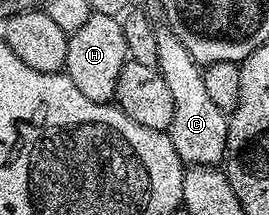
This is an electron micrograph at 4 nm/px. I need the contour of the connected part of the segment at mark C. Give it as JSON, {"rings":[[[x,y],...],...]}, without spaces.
{"rings":[[[157,27],[156,33],[158,75],[164,79],[166,86],[170,86],[170,94],[174,94],[174,118],[167,130],[169,138],[174,142],[174,150],[178,150],[178,158],[184,161],[185,165],[219,165],[228,150],[228,116],[218,110],[217,104],[210,99],[210,93],[206,91],[204,68],[192,57],[190,50],[186,50],[186,46],[178,42],[178,38],[168,27]]]}

